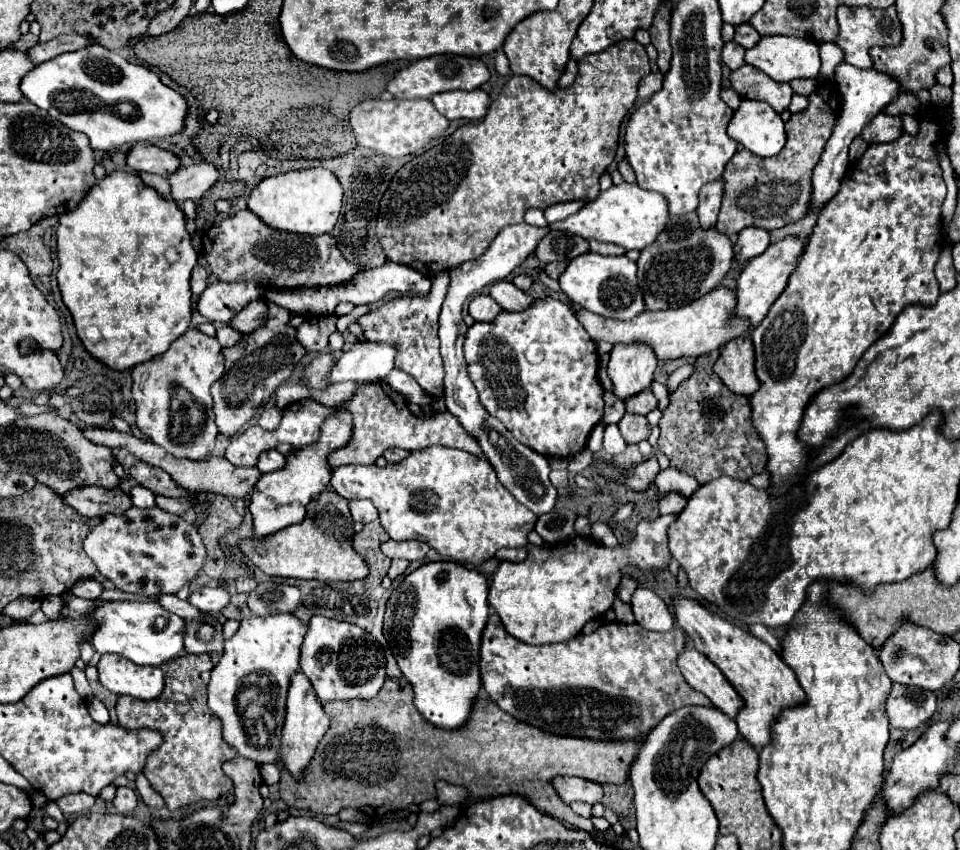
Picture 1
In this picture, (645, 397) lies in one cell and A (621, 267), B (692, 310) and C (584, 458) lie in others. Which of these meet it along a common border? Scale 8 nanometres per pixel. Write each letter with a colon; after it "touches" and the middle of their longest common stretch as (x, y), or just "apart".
A: apart
B: apart
C: apart

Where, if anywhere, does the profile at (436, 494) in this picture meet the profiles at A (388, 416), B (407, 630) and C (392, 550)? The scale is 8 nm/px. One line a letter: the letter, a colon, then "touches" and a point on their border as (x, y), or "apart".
A: touches (451, 447)
B: touches (459, 564)
C: touches (412, 539)

